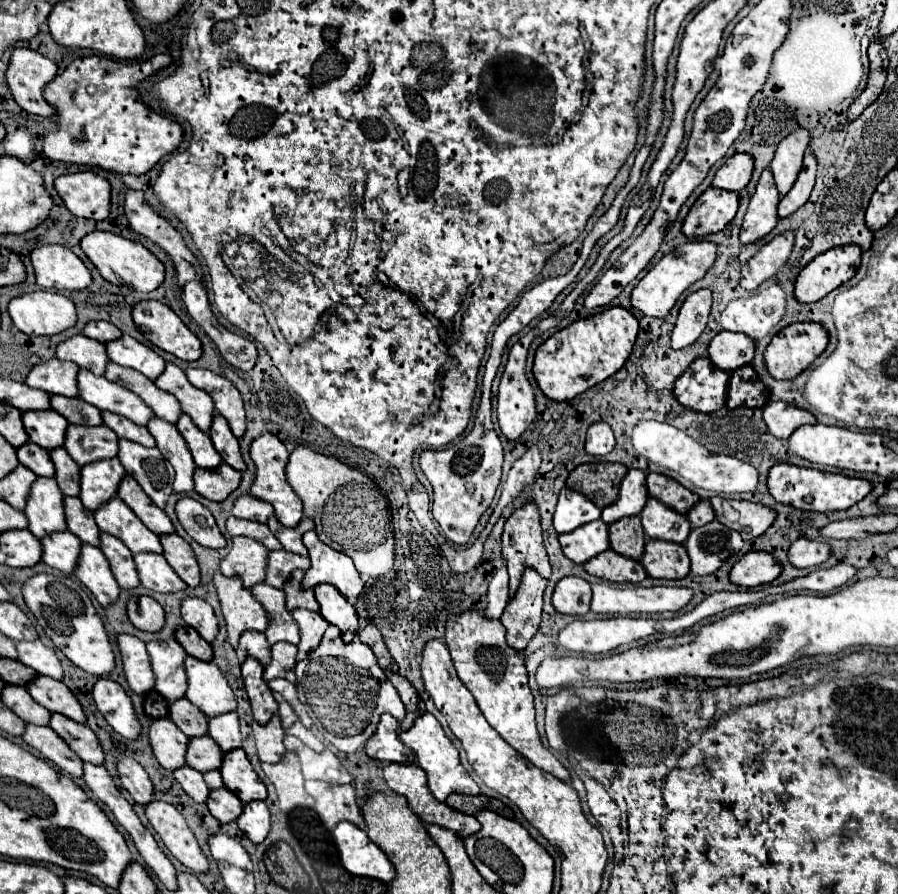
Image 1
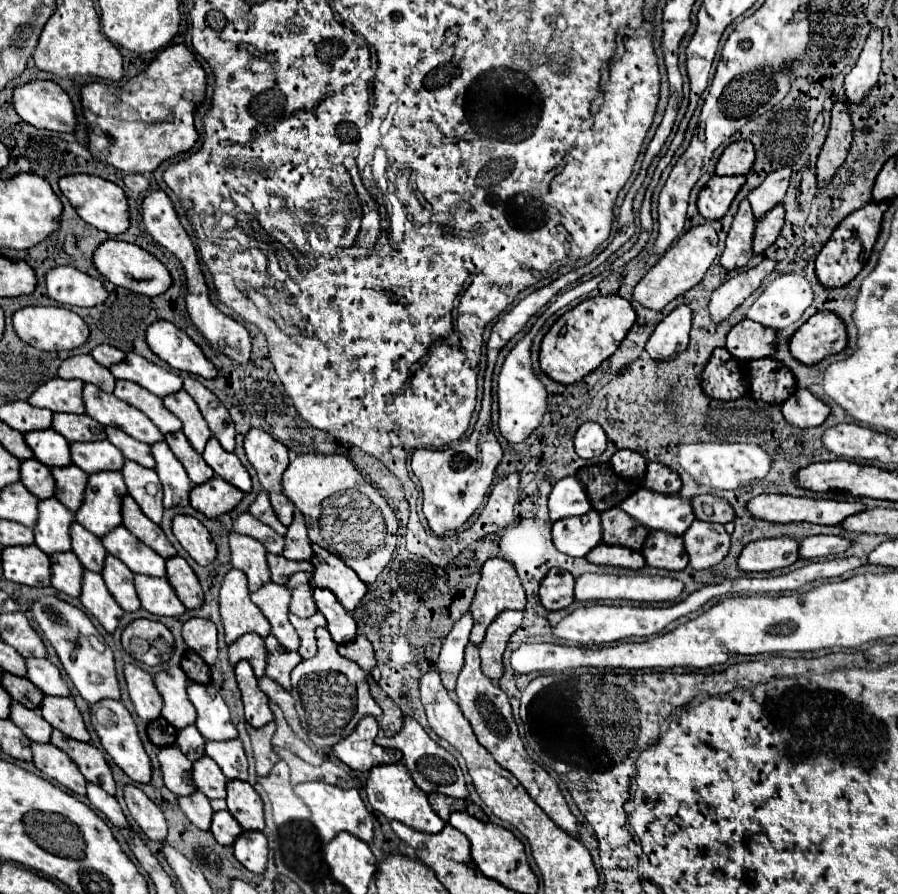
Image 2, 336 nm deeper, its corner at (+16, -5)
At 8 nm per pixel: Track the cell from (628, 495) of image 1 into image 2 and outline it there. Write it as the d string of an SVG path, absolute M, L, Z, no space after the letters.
M618 450L610 464L622 478L642 478L646 472L646 460L632 450Z

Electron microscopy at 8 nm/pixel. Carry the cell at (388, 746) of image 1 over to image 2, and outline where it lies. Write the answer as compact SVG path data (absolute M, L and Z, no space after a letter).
M374 716L360 720L356 730L332 748L332 754L352 770L368 772L374 766L388 764L390 758L382 746L374 742L378 734L378 722Z

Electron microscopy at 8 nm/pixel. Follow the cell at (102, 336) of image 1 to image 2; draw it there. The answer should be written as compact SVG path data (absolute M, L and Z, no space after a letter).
M96 346L90 354L92 354L92 358L98 364L102 364L106 368L112 366L112 364L116 364L116 362L122 362L126 358L126 354L122 350L116 350L114 346Z

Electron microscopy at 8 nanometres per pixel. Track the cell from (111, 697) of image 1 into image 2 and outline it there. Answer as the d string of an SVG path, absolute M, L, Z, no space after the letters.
M100 700L96 704L90 706L90 720L92 720L92 726L96 730L96 734L100 736L100 742L104 746L104 750L112 756L112 760L134 780L134 782L150 782L150 774L152 774L152 768L150 768L150 758L140 742L140 736L138 736L138 730L136 730L136 724L130 716L130 712L124 708L124 704L120 700Z

